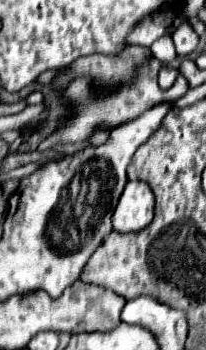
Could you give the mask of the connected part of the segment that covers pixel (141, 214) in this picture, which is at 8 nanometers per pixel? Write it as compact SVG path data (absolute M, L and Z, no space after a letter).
M130 181L116 205L112 223L118 233L136 233L154 217L154 193L142 181Z

